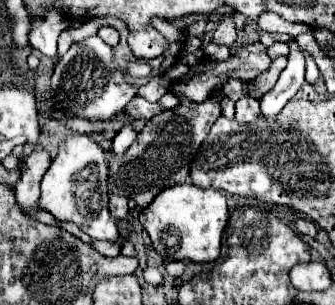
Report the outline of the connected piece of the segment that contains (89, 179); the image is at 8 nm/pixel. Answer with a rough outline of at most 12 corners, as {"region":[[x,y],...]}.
{"region":[[60,141],[40,207],[92,239],[118,241],[106,151]]}

